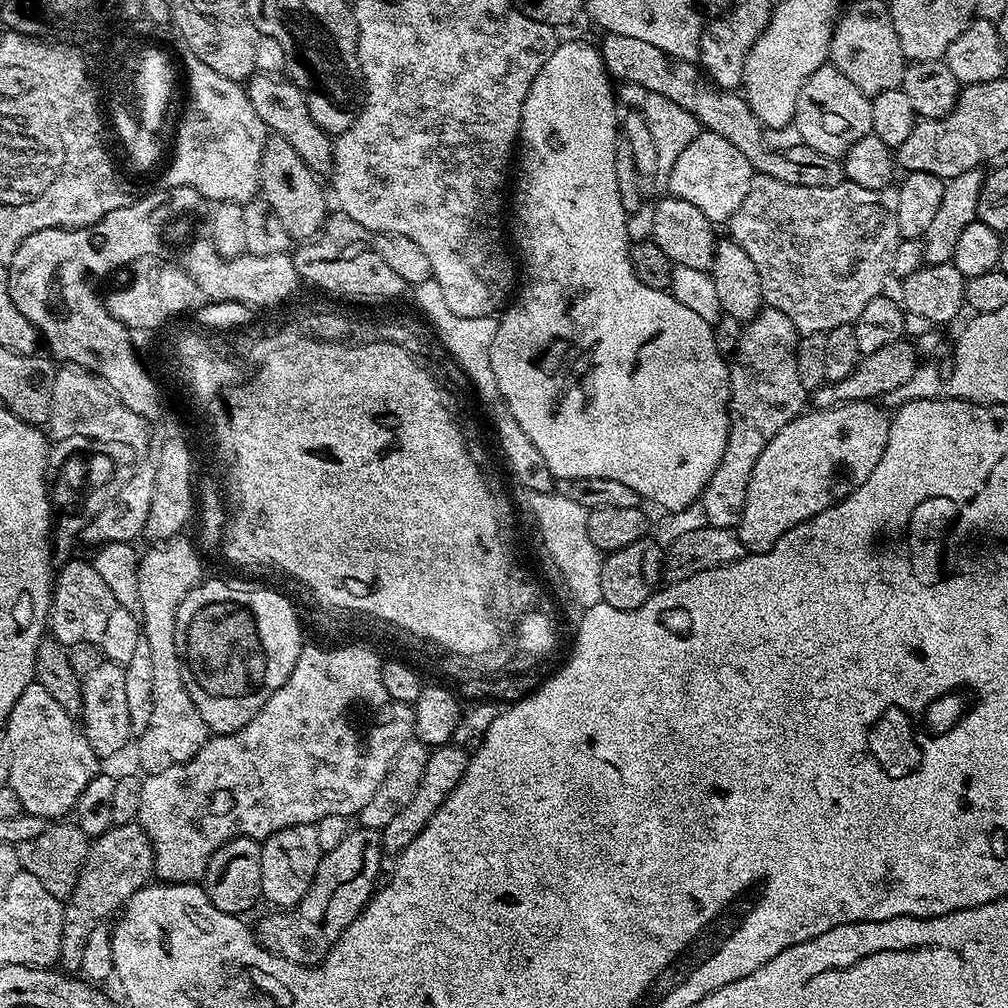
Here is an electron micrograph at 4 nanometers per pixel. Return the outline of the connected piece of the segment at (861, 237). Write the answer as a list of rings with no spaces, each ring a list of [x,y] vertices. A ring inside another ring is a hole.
[[[753,175],[750,182],[750,190],[746,198],[742,198],[742,206],[727,221],[726,228],[729,228],[730,238],[746,250],[747,256],[754,261],[754,267],[758,270],[758,278],[762,278],[762,294],[764,303],[769,308],[776,308],[790,322],[794,322],[797,332],[807,334],[809,332],[827,333],[843,324],[855,324],[858,314],[862,314],[862,309],[870,298],[881,295],[885,291],[884,283],[892,276],[892,263],[894,262],[894,250],[898,250],[898,242],[902,238],[898,230],[898,218],[896,217],[896,201],[891,195],[884,192],[866,190],[866,186],[849,184],[847,182],[838,186],[823,188],[822,186],[790,186],[790,182],[778,182],[778,178],[769,176]]]

